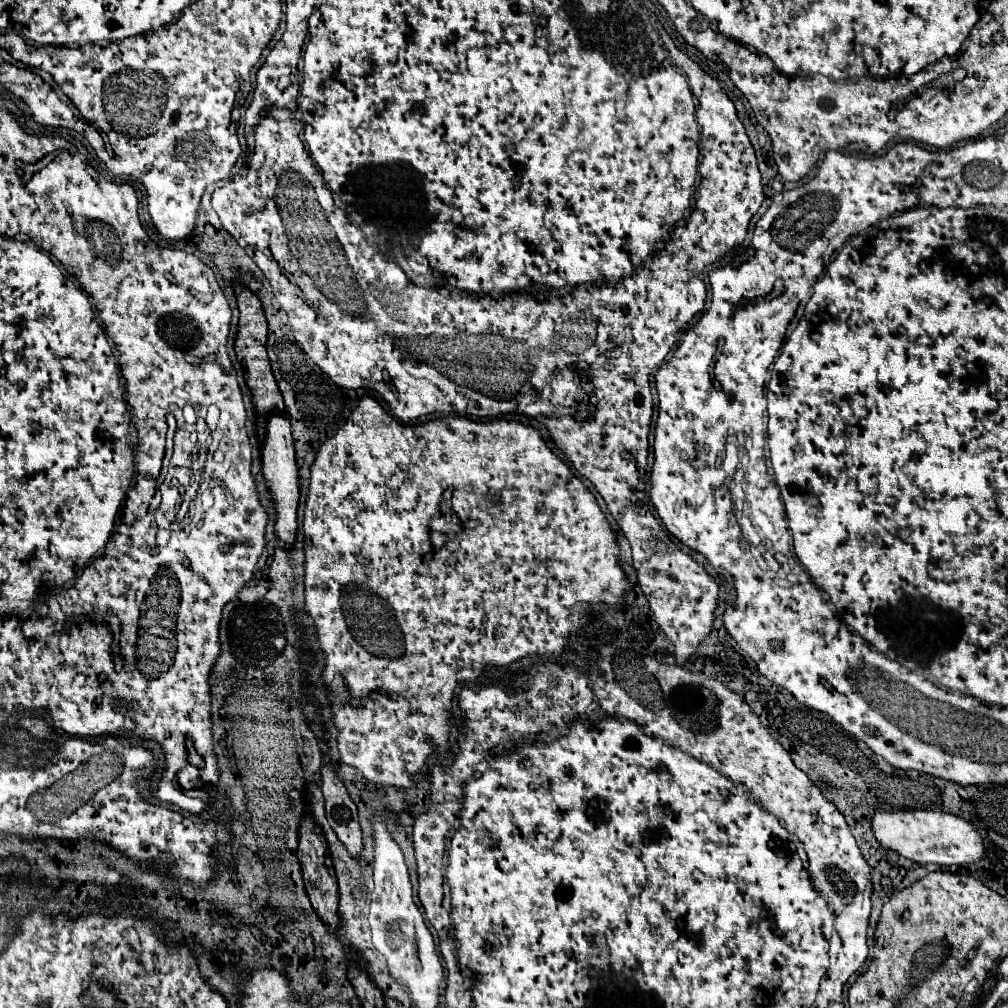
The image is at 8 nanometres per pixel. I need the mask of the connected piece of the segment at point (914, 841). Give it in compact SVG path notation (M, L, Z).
M942 810L876 812L872 818L872 828L882 846L896 850L904 858L910 858L918 864L970 866L984 858L984 842L972 824Z

